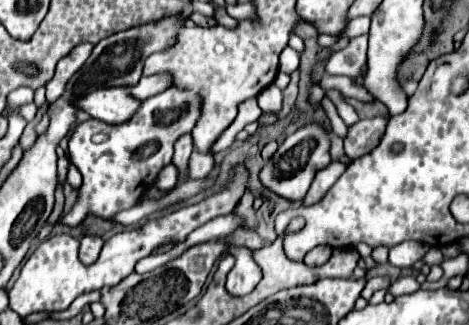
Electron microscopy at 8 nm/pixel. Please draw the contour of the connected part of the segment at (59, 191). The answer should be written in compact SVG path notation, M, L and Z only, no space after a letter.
M58 184L55 191L54 209L51 215L49 216L48 220L46 221L46 225L52 225L60 218L64 210L64 204L65 197L63 193L63 187L60 186L60 184Z

